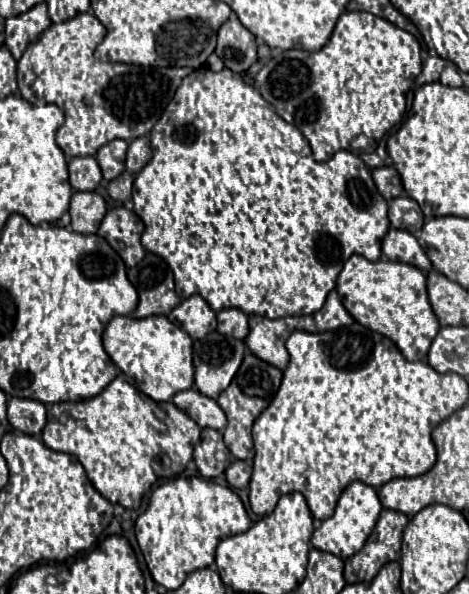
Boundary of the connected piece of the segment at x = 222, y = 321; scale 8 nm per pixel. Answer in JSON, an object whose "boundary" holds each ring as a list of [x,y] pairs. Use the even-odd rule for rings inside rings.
{"boundary":[[[223,309],[217,313],[217,331],[223,335],[233,335],[235,339],[245,339],[249,333],[247,315],[241,309]]]}

